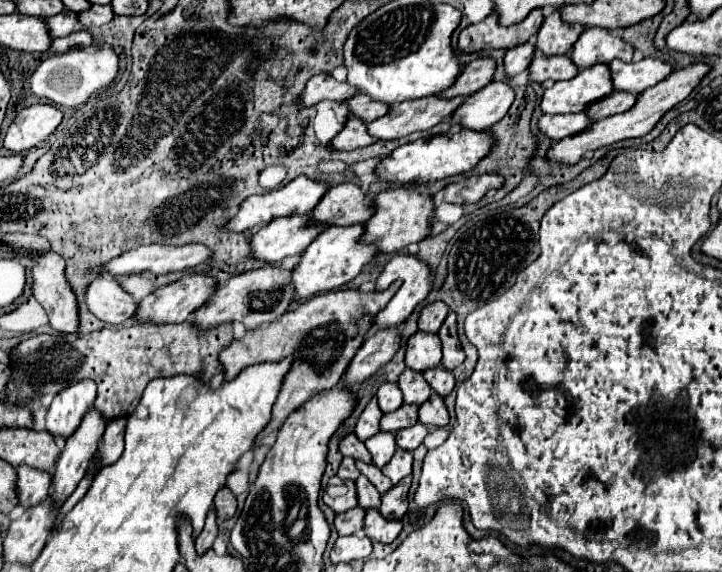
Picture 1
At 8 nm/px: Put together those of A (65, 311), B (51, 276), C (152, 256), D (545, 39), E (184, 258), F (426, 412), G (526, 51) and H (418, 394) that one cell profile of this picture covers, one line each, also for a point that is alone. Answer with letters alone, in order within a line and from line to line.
A B
C E
D
F
G
H

